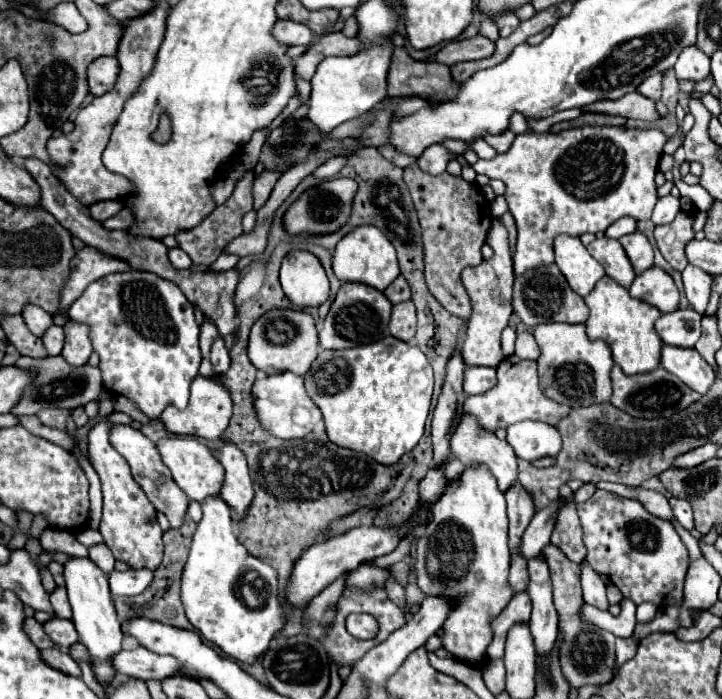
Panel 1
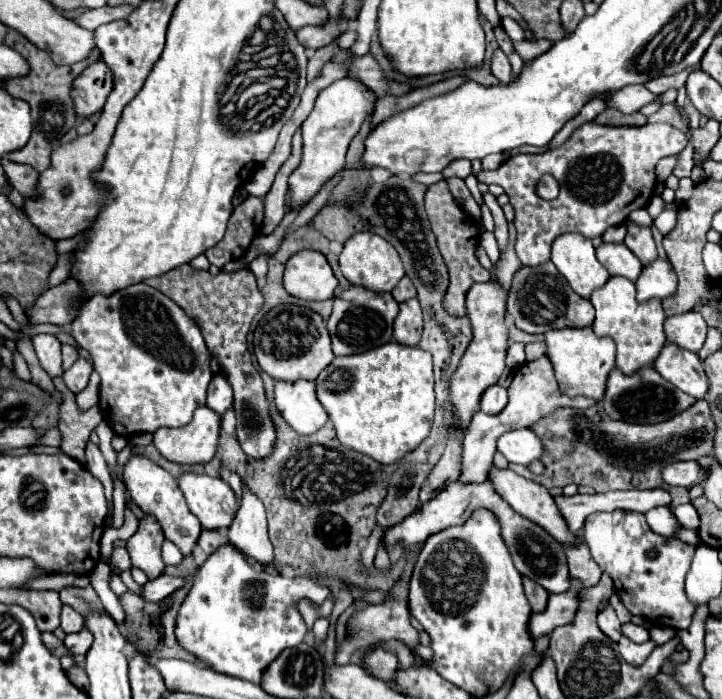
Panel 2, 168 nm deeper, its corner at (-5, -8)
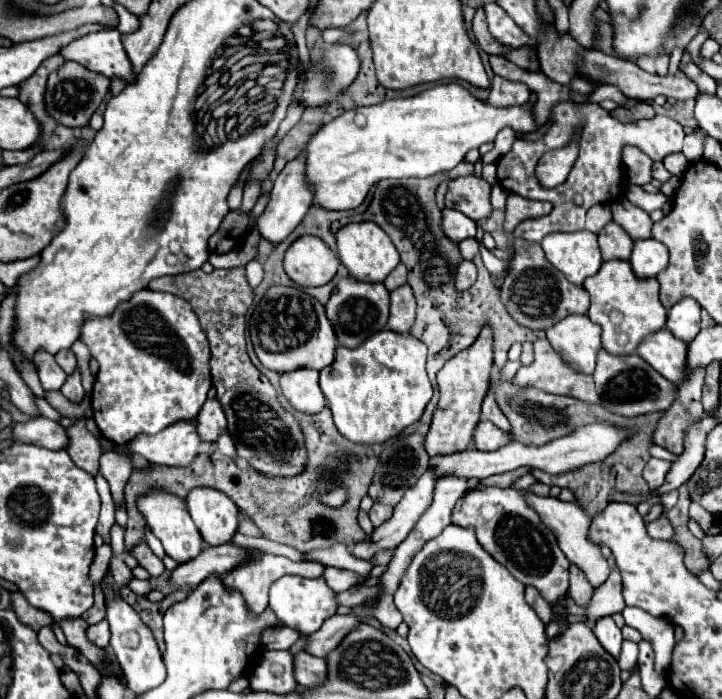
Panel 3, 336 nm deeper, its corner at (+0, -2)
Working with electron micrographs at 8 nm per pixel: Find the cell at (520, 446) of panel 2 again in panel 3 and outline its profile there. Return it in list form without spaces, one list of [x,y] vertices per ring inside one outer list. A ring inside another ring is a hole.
[[[481,420],[473,432],[473,442],[475,442],[477,450],[491,452],[491,450],[505,446],[509,440],[511,440],[511,436],[503,434],[493,422],[487,422],[487,420]]]

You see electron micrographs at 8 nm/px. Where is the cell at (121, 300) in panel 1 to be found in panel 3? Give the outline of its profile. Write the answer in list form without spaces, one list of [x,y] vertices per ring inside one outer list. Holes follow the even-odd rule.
[[[149,288],[117,306],[113,316],[87,320],[81,340],[99,362],[91,408],[103,438],[123,446],[139,434],[157,434],[179,420],[195,420],[211,388],[209,342],[191,304]]]

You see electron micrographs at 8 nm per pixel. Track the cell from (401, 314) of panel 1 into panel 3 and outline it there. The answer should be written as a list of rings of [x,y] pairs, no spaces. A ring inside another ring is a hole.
[[[403,284],[391,292],[391,314],[387,328],[399,334],[407,334],[415,322],[415,298],[409,284]]]

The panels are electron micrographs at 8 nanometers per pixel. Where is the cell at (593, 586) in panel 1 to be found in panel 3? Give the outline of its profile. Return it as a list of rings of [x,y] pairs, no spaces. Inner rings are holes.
[[[605,616],[605,618],[599,618],[593,626],[593,634],[597,636],[599,644],[615,658],[619,660],[619,654],[621,654],[621,630],[615,626],[613,618],[611,616]]]

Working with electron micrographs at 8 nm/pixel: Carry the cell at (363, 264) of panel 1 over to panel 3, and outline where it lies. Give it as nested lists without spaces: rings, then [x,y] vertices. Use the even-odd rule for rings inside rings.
[[[375,222],[347,224],[337,232],[337,254],[349,274],[363,282],[383,282],[387,274],[399,264],[399,252],[391,238]]]

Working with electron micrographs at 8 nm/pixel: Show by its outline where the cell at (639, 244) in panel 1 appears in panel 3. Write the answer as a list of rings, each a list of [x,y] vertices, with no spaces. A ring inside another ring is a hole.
[[[625,196],[619,198],[619,202],[611,202],[611,212],[613,212],[613,220],[617,224],[621,224],[633,240],[651,236],[653,222],[651,222],[649,214],[645,210],[637,208],[635,204],[631,204]]]

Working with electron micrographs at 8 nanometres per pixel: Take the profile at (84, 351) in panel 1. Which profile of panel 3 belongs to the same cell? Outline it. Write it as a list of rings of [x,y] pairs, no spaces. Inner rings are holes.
[[[75,372],[75,374],[71,374],[69,378],[67,378],[67,382],[63,384],[63,388],[61,388],[61,392],[71,400],[71,402],[75,402],[75,404],[79,404],[81,400],[83,400],[83,386],[81,386],[81,376],[79,376],[79,372]]]

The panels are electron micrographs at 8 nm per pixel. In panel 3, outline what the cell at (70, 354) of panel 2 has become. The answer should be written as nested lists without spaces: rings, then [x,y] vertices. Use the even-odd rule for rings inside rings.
[[[61,350],[57,356],[55,356],[57,364],[65,370],[65,374],[73,374],[77,370],[77,358],[71,350]]]

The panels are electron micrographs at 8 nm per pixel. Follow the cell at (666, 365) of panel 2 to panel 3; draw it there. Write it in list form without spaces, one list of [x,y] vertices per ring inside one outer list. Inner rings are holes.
[[[667,328],[649,334],[637,346],[637,354],[643,360],[647,360],[669,382],[683,380],[685,362],[687,362],[687,344],[675,340],[675,336]]]

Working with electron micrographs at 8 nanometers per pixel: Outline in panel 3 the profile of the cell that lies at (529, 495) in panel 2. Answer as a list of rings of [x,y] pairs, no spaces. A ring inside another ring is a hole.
[[[523,490],[521,494],[529,502],[529,506],[533,506],[537,510],[537,514],[543,520],[543,524],[557,536],[559,548],[565,552],[569,562],[579,566],[579,570],[583,570],[583,574],[587,576],[587,580],[591,582],[593,588],[601,586],[607,580],[607,576],[609,576],[609,562],[601,554],[601,548],[595,546],[595,542],[591,542],[587,538],[589,526],[591,526],[591,518],[583,510],[579,510],[579,506],[575,506],[575,502],[561,502],[557,498],[541,498],[541,496],[535,496],[535,494],[527,492],[527,490]]]

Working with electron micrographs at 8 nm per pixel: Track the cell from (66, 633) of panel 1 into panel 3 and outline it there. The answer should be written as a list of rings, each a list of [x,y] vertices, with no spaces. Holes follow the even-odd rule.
[[[101,620],[99,624],[89,626],[87,636],[89,636],[89,640],[95,642],[99,648],[107,648],[107,646],[109,646],[109,636],[111,636],[109,622],[107,622],[107,620]]]

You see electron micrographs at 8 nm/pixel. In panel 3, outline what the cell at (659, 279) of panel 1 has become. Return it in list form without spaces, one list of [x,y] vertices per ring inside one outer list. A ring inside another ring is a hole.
[[[655,238],[633,240],[633,254],[629,262],[639,278],[655,278],[661,270],[665,270],[669,262],[669,252]]]

